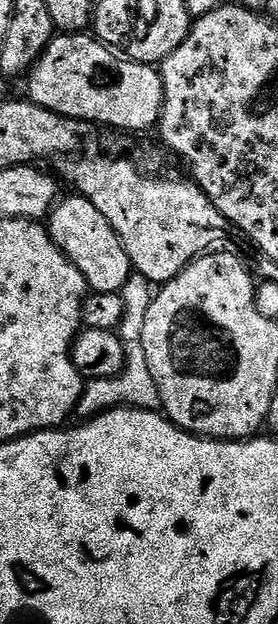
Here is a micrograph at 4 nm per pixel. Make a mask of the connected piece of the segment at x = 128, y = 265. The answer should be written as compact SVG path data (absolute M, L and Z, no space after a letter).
M79 196L71 197L65 197L53 206L46 222L48 234L54 244L62 248L64 255L75 264L78 272L82 272L82 276L95 293L121 293L134 273L130 256L126 256L126 248L122 248L122 240L118 240L106 216L102 216L102 212L98 212L98 208L90 204L90 200Z

